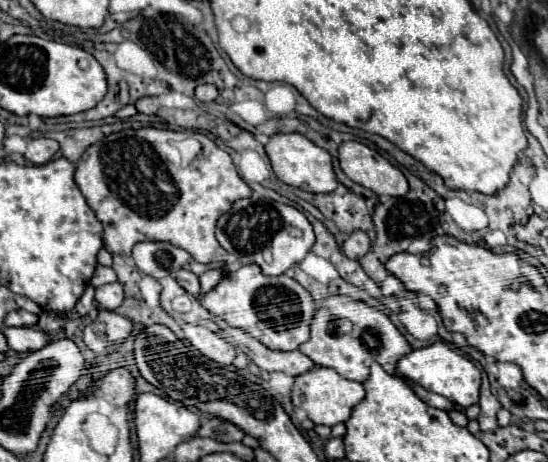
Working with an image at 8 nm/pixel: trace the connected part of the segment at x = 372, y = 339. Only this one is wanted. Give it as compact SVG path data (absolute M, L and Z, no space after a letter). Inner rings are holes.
M346 295L326 297L312 317L310 331L310 339L300 345L300 351L316 365L330 367L342 377L360 383L368 377L372 363L380 363L384 371L392 375L398 359L404 357L404 353L412 351L412 347L388 319L388 315L384 315L376 307L366 305L364 301L354 301ZM344 327L352 327L352 331L344 333Z

